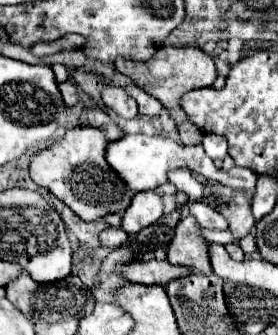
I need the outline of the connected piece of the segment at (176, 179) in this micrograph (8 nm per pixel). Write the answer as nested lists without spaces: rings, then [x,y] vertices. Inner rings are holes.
[[[182,168],[182,170],[170,170],[168,172],[168,182],[172,182],[178,190],[186,192],[190,196],[190,202],[194,202],[196,198],[202,198],[204,184],[200,184],[186,168]]]

